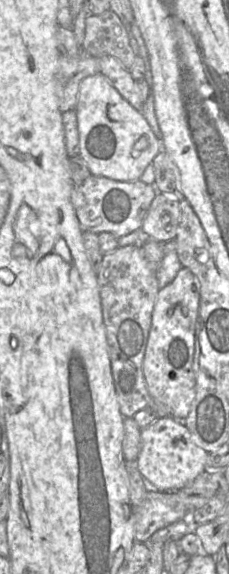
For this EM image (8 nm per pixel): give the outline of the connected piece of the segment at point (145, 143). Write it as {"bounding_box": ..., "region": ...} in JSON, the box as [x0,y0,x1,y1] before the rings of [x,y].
{"bounding_box":[74,73,163,181],"region":[[[101,73],[81,80],[74,110],[79,136],[78,156],[85,161],[91,175],[117,181],[138,181],[156,155],[163,150],[162,140],[159,140],[154,134],[143,113],[124,99],[108,78]]]}

